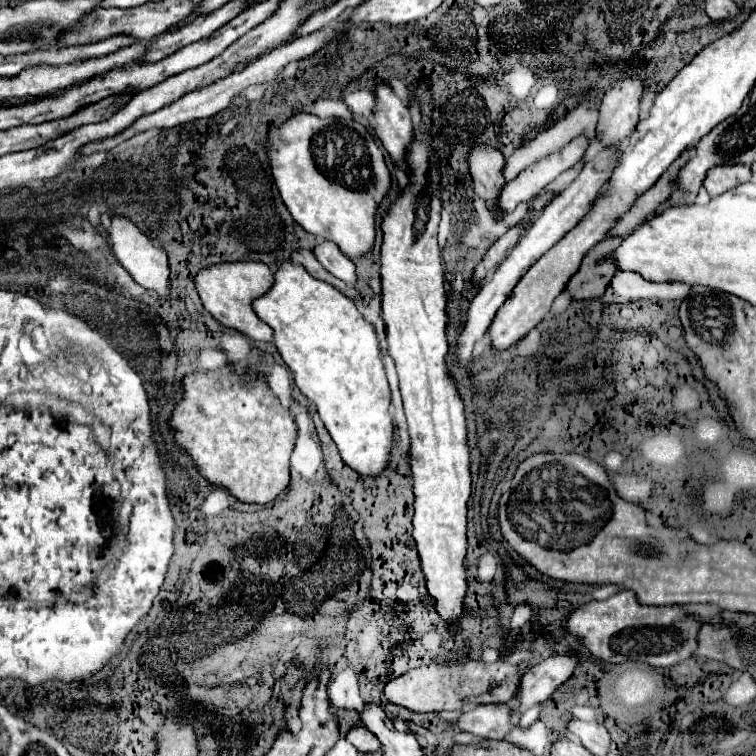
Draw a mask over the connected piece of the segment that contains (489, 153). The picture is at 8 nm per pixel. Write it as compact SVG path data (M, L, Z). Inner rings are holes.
M475 146L469 152L469 170L473 176L475 194L485 202L487 210L503 222L503 216L497 208L497 192L501 192L501 184L505 184L503 176L505 158L497 148L489 146Z

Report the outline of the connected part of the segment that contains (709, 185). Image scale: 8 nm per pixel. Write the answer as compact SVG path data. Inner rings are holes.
M739 164L737 166L715 166L707 174L703 186L705 186L707 194L713 198L743 182L749 182L749 178L751 178L751 168L747 168L747 166L739 166Z

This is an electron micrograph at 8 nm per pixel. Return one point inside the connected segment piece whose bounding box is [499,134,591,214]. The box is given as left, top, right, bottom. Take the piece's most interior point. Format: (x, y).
(530, 182)

